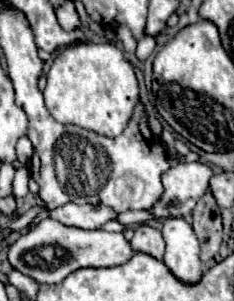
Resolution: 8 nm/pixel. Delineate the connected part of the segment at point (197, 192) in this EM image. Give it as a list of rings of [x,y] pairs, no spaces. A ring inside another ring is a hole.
[[[172,162],[170,170],[162,174],[162,186],[164,186],[164,194],[160,196],[160,200],[148,208],[148,210],[138,210],[138,212],[124,212],[118,216],[118,220],[126,226],[134,226],[134,224],[148,224],[152,220],[166,220],[166,218],[184,218],[188,216],[196,202],[206,194],[208,190],[208,180],[212,176],[212,170],[202,164],[202,162],[194,162],[194,164],[180,164],[180,162]]]

